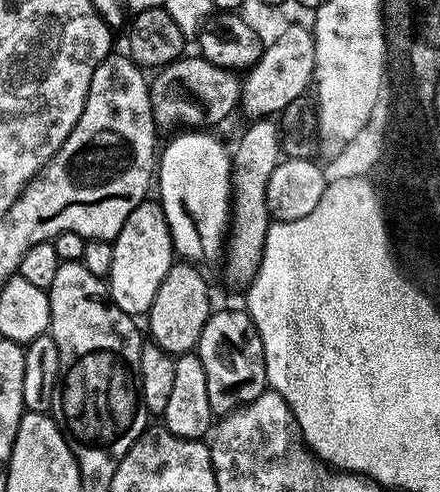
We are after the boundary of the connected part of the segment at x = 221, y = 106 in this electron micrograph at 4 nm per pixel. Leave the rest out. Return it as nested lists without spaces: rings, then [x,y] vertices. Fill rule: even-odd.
[[[183,55],[171,65],[157,70],[155,77],[158,78],[149,82],[155,122],[159,119],[176,119],[176,115],[170,115],[172,103],[182,117],[188,117],[188,121],[192,123],[192,131],[198,131],[203,127],[220,124],[240,103],[239,74],[224,67],[216,67],[201,55]]]

